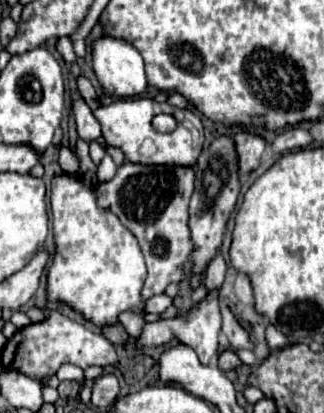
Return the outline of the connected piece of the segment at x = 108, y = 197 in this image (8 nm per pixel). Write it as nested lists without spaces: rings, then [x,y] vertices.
[[[124,162],[118,166],[116,176],[96,186],[98,206],[114,212],[120,222],[136,236],[146,260],[148,276],[142,288],[142,300],[162,294],[168,284],[188,278],[186,262],[194,252],[194,242],[188,228],[188,202],[194,192],[194,168],[192,166],[144,166]]]

